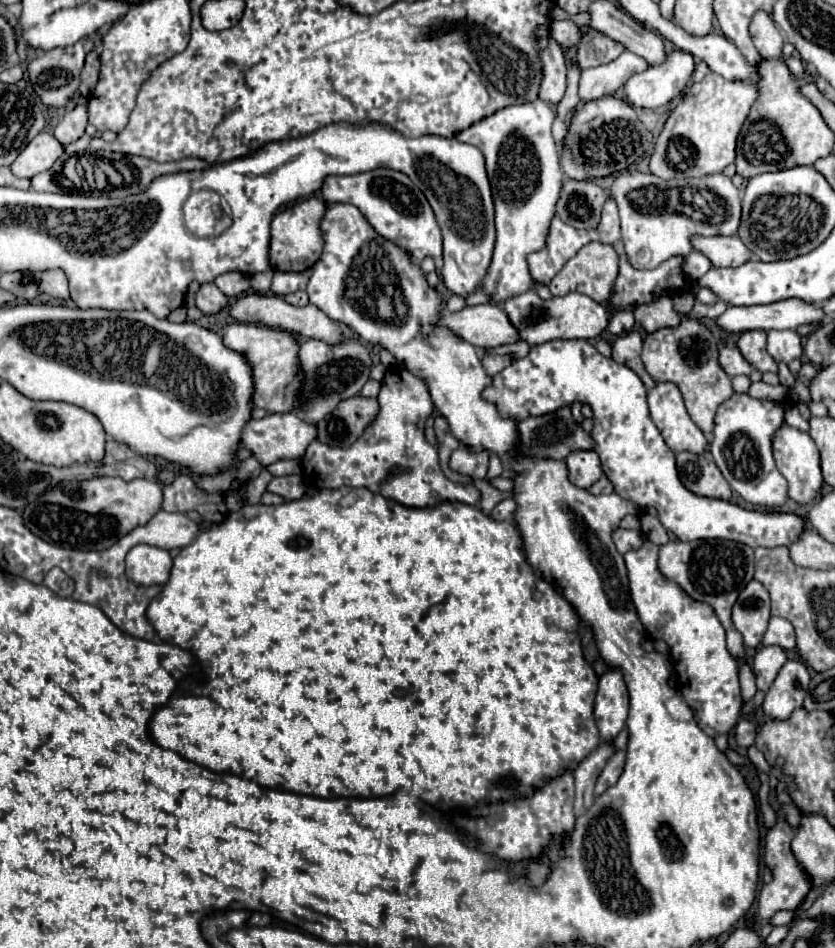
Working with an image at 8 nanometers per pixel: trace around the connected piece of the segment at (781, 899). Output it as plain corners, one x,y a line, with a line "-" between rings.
783,816
777,818
777,824
769,830
767,838
765,838
765,862
767,866
773,870
773,880
769,884
765,884
759,892
759,910
757,916
765,918
759,920
761,924
767,924
769,918
773,918
779,910
795,910
807,896
807,892
811,890
811,882
809,878
801,872
801,868
797,866
797,860
793,858
791,852
791,840
795,838
795,830
785,822

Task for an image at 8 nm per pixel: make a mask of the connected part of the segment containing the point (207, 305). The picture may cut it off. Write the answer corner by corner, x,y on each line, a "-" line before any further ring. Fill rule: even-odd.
205,284
205,286
201,286
199,292
197,292
195,302
197,302
197,308
199,308
203,314
207,314
207,316
219,314
223,308
229,306
229,298
227,298
215,284

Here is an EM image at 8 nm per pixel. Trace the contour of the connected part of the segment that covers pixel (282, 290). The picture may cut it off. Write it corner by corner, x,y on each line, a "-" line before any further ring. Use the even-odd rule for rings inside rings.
307,268
303,272
273,272
273,284
271,284
271,292
275,296
285,296
297,290
305,290
309,278
313,274
313,268

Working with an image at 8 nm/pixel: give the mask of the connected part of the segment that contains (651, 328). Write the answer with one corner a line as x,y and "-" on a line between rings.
669,296
657,298
651,304
637,306
633,310
635,320
645,328
647,334
655,332
657,328
667,328
667,322
679,322
683,316
673,308
673,300

